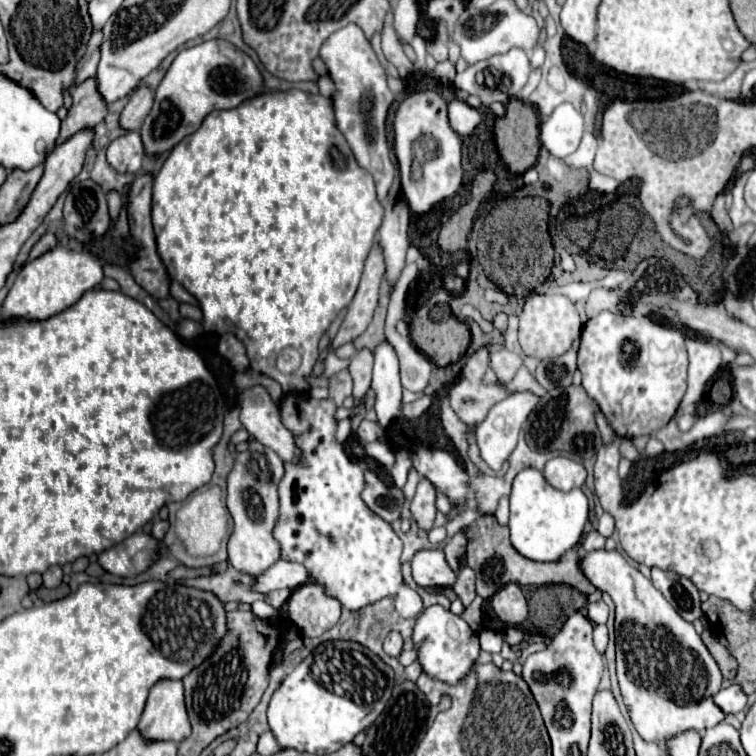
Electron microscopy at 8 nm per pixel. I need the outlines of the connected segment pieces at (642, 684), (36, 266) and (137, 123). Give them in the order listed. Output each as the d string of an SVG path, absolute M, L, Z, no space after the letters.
M591 551L583 553L581 557L581 571L585 577L597 587L611 595L615 603L615 635L617 635L617 677L623 701L627 705L627 711L631 715L631 721L635 723L639 735L645 741L663 741L669 739L681 731L695 729L705 731L707 727L715 727L725 719L723 711L715 707L713 695L721 689L723 675L707 651L705 643L697 635L693 623L687 623L673 607L671 603L653 587L653 583L639 573L635 567L631 567L625 557L619 551Z
M53 247L51 251L43 253L41 257L29 261L17 275L13 287L9 289L9 295L3 303L3 317L21 317L21 319L47 319L63 309L71 307L79 301L79 297L97 287L103 281L103 267L99 257L87 251L75 251L69 247Z
M147 85L137 87L131 97L129 103L125 105L125 109L119 115L119 127L125 131L139 131L139 127L143 125L143 119L149 115L151 107L153 107L153 89Z

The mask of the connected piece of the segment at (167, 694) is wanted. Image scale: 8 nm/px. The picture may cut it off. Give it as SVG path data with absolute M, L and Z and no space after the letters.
M161 679L159 683L151 687L145 711L139 721L139 731L143 733L143 737L151 741L165 739L165 741L175 741L175 743L181 743L191 733L191 725L189 725L185 701L183 701L183 681Z

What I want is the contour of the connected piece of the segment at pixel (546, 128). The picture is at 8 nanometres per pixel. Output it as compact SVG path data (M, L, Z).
M563 103L553 111L553 115L547 121L541 123L539 139L553 157L563 159L579 147L583 133L583 113L569 103Z

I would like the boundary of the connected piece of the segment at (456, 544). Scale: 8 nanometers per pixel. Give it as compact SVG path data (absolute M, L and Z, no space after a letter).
M459 531L459 533L445 545L443 553L445 553L445 559L447 559L447 563L449 563L449 567L451 567L453 571L459 569L459 557L465 554L466 545L467 537L463 531Z

